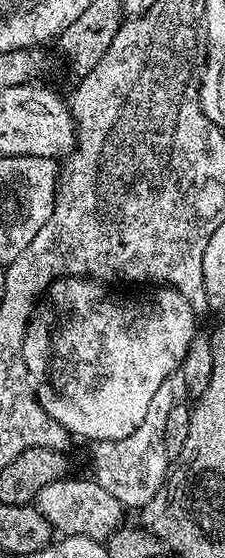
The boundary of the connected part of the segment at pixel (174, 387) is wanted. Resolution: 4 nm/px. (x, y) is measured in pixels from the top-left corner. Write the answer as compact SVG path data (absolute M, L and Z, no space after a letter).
M179 374L169 375L150 400L150 409L146 409L146 417L142 417L142 425L130 433L130 437L121 439L105 439L97 442L92 451L91 474L107 493L116 497L125 509L142 509L158 493L162 481L168 476L170 460L166 453L166 445L162 441L162 429L166 429L166 413L174 409L174 405L181 402L186 388L184 380Z

